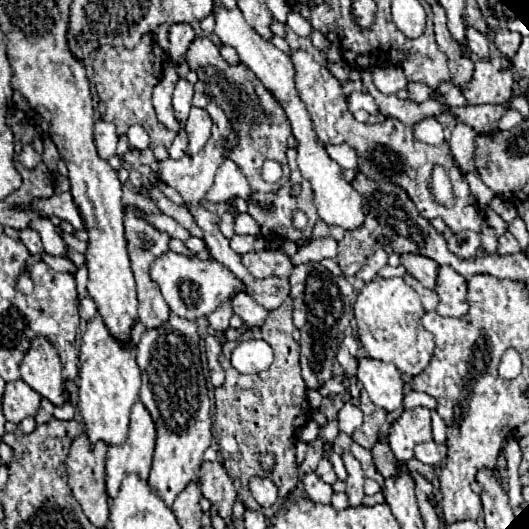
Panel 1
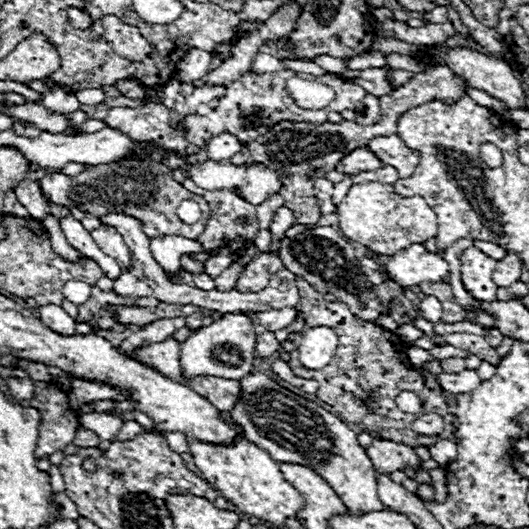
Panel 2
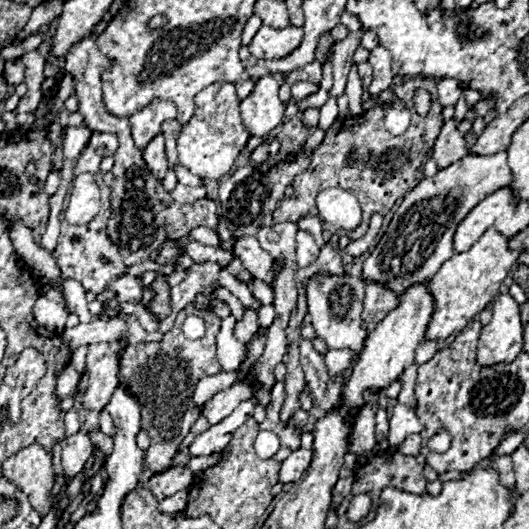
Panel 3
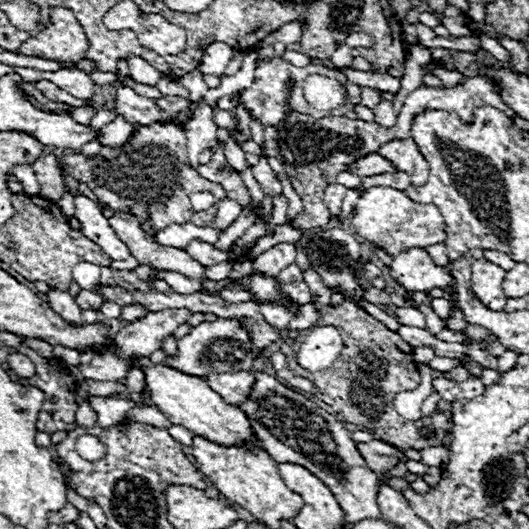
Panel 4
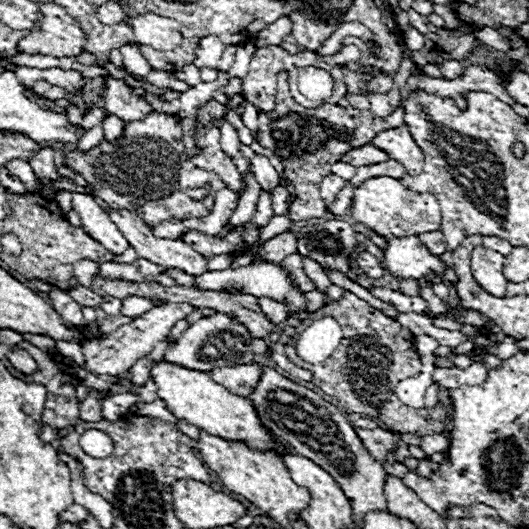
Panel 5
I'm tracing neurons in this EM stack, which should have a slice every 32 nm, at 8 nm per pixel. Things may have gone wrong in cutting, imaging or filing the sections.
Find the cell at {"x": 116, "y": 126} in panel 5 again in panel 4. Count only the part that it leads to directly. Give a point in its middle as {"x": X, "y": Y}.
{"x": 114, "y": 134}

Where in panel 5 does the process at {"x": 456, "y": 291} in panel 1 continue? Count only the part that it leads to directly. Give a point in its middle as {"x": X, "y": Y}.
{"x": 401, "y": 147}

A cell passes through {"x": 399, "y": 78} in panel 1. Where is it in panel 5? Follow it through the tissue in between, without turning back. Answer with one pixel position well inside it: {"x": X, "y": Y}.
{"x": 208, "y": 54}

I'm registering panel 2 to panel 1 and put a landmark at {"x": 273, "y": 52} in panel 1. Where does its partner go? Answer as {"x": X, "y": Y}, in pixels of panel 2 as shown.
{"x": 99, "y": 134}

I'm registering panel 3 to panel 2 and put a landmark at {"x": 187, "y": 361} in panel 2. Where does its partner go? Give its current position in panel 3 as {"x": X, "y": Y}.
{"x": 343, "y": 339}

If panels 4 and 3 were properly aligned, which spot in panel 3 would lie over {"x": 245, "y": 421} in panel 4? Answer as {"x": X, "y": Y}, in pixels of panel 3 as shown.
{"x": 413, "y": 285}

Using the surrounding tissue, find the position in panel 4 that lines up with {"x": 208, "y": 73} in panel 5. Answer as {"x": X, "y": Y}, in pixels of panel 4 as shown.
{"x": 213, "y": 80}

